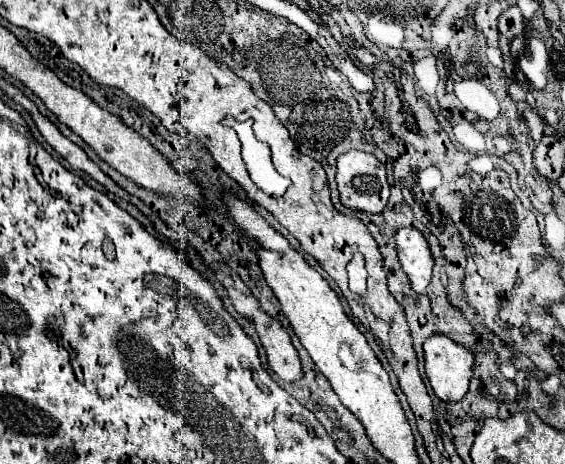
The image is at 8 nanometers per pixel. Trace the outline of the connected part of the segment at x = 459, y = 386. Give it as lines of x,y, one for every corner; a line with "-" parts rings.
433,334
423,350
425,372
435,396
443,402
461,402
469,388
473,354
445,334

